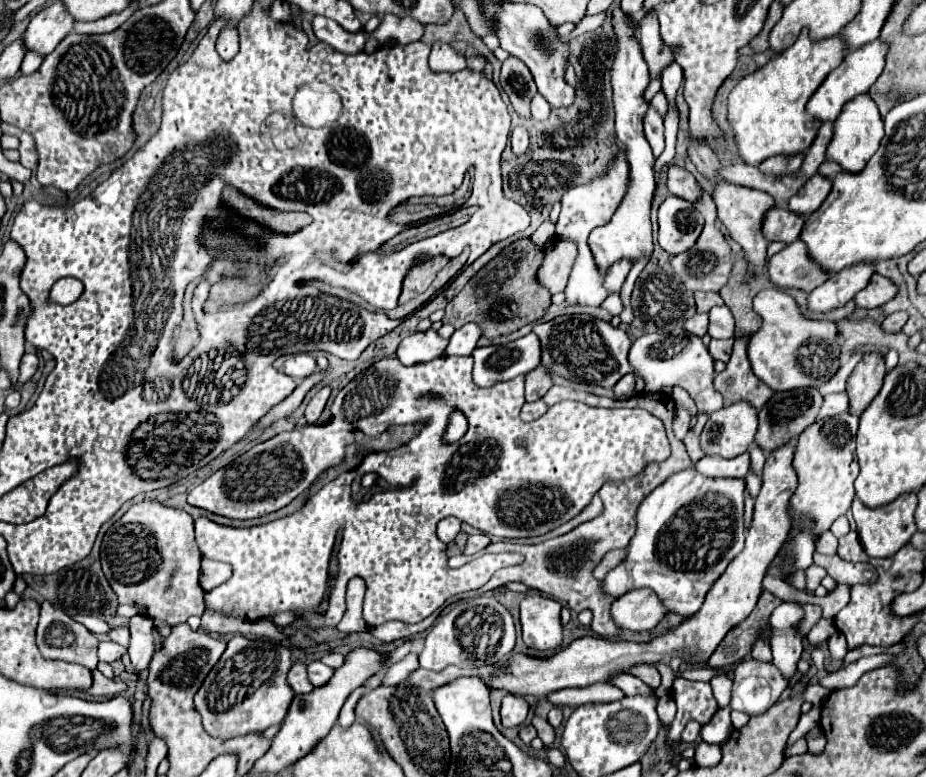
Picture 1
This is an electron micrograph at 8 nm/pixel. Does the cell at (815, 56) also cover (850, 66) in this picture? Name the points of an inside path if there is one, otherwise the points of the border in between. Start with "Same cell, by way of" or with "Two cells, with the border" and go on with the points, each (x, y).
Two cells, with the border (805, 110), (811, 95), (823, 83), (827, 75), (841, 64), (847, 51)

